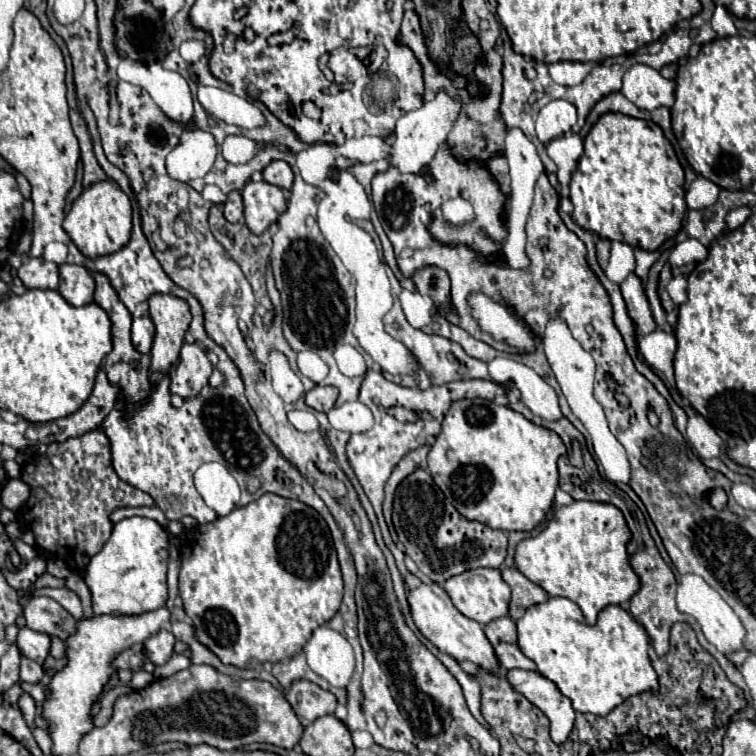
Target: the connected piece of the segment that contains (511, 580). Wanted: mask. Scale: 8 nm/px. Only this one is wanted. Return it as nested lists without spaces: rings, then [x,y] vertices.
[[[515,567],[511,569],[503,569],[501,571],[505,583],[511,587],[513,595],[511,595],[511,603],[509,603],[509,615],[513,619],[523,617],[525,609],[537,603],[543,603],[549,595],[547,591],[543,591],[539,585],[535,585],[533,581],[529,581],[521,571],[517,571]]]

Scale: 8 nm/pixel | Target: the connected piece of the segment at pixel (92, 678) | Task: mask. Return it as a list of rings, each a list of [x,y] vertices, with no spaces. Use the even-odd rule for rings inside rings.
[[[161,607],[157,611],[147,611],[147,613],[141,613],[141,615],[111,613],[111,615],[93,615],[89,619],[83,617],[83,619],[77,621],[77,631],[65,639],[65,659],[67,659],[67,665],[51,677],[51,681],[47,685],[49,695],[45,695],[45,701],[43,701],[43,719],[49,725],[49,737],[53,741],[53,753],[55,755],[77,755],[77,747],[79,747],[81,739],[93,729],[91,707],[93,707],[93,703],[97,703],[101,699],[103,687],[107,685],[107,681],[115,673],[113,661],[125,649],[129,649],[133,645],[143,645],[149,637],[157,635],[159,629],[163,625],[167,625],[169,615],[171,615],[169,609]]]

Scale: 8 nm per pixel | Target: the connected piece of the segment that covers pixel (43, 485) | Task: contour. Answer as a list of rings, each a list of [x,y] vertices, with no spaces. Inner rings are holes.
[[[93,429],[81,437],[67,439],[65,443],[47,445],[45,451],[41,451],[35,459],[29,459],[21,467],[19,479],[25,481],[31,489],[31,495],[29,495],[25,509],[23,509],[23,517],[19,517],[19,521],[23,523],[23,529],[25,531],[29,529],[35,535],[35,545],[43,555],[63,559],[71,571],[77,571],[81,575],[85,573],[89,559],[95,553],[99,553],[101,547],[105,545],[105,541],[109,539],[111,529],[113,529],[113,523],[109,517],[115,509],[155,505],[151,495],[143,493],[141,489],[131,487],[129,483],[119,479],[119,475],[113,471],[111,443],[109,443],[103,429]]]

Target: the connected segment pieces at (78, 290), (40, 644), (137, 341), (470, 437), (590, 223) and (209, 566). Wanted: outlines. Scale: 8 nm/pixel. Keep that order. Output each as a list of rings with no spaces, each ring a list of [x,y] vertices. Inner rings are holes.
[[[65,263],[65,265],[61,265],[61,285],[59,285],[59,293],[73,307],[89,305],[89,303],[95,301],[93,299],[95,279],[93,279],[93,275],[87,269]]]
[[[29,627],[19,629],[17,635],[17,647],[21,651],[21,655],[37,661],[39,665],[45,661],[45,657],[49,655],[49,645],[51,645],[51,637],[39,631],[33,631]]]
[[[151,317],[133,319],[131,339],[133,339],[133,345],[137,347],[137,351],[149,353],[151,345],[153,345],[153,337],[155,337],[155,325],[153,325]]]
[[[459,399],[445,415],[443,429],[429,449],[429,473],[445,499],[469,521],[479,521],[501,531],[533,531],[545,521],[555,489],[559,487],[557,459],[567,449],[561,437],[545,427],[525,419],[521,413],[485,399]]]
[[[607,113],[591,127],[585,137],[585,151],[571,179],[571,203],[575,207],[573,221],[599,237],[629,243],[645,251],[659,249],[667,239],[675,237],[685,219],[685,177],[683,167],[673,151],[673,145],[665,139],[659,125],[645,119],[635,119],[623,113]]]
[[[265,493],[257,501],[189,533],[181,549],[179,595],[203,645],[223,663],[259,669],[265,661],[277,663],[297,655],[309,635],[337,613],[343,597],[343,579],[325,519],[301,501]]]

